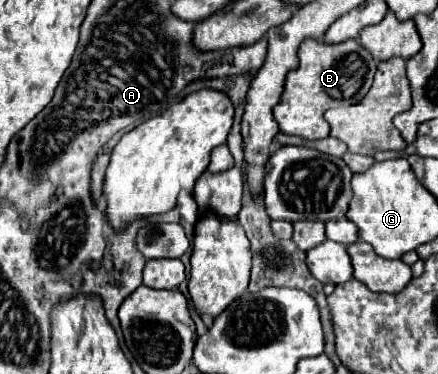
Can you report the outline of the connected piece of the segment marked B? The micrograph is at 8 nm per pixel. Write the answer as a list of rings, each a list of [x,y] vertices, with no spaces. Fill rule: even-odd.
[[[304,40],[298,48],[298,68],[286,74],[282,98],[274,106],[274,120],[278,122],[280,132],[296,134],[308,140],[326,138],[330,132],[330,124],[324,120],[324,112],[334,106],[360,102],[372,86],[374,72],[374,58],[360,46],[358,40],[346,40],[344,44]]]

